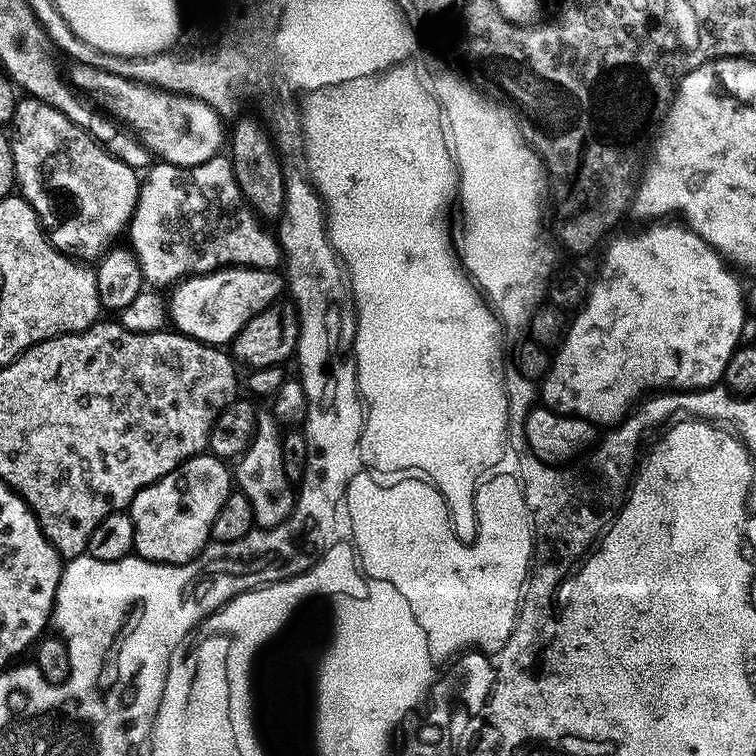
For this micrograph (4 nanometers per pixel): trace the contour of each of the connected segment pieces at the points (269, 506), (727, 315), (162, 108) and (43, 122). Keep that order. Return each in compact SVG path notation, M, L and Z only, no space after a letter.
M270 414L261 415L256 423L256 436L251 446L243 453L234 468L234 480L254 510L254 526L272 529L280 525L293 512L295 504L295 487L293 481L286 478L286 470L282 463L281 435L275 417Z
M660 222L655 226L645 227L648 228L645 232L640 232L637 236L624 236L609 246L608 253L604 256L604 265L600 268L600 277L597 280L595 277L587 299L579 311L571 317L564 333L564 339L560 341L558 351L551 357L549 370L539 385L538 396L543 407L563 416L577 416L583 420L589 420L597 426L603 426L603 424L616 426L637 407L641 397L653 390L690 392L711 388L723 381L726 362L730 362L730 358L736 353L736 349L741 343L740 335L744 332L744 296L740 293L739 282L736 281L735 274L737 275L737 273L729 267L724 257L715 248L711 248L697 232L687 226L681 226L679 223L676 223L677 225L672 223L676 222Z
M76 64L74 70L75 87L92 92L91 103L123 125L153 157L163 163L189 168L206 162L221 151L220 143L226 140L226 128L224 132L220 125L221 113L201 100L174 92L161 92L151 84L139 84L136 80L103 72L89 64Z
M35 98L17 99L16 109L12 115L10 125L10 139L12 142L12 153L14 154L14 170L16 171L16 183L18 185L19 195L23 196L25 202L36 212L40 225L45 228L48 234L48 240L57 248L58 251L64 252L67 256L73 257L81 262L96 262L105 252L109 251L117 243L116 240L120 235L125 235L126 229L132 223L132 215L136 212L136 199L140 196L141 177L137 169L126 166L126 162L115 160L114 157L105 150L103 144L99 144L90 134L86 134L66 114L54 110L44 100Z

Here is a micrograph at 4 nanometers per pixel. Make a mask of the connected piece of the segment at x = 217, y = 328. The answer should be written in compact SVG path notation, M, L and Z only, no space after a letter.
M220 268L205 276L181 280L171 292L170 320L175 331L204 344L228 346L250 318L262 314L262 310L283 297L280 295L285 295L286 280L279 271L271 268Z

